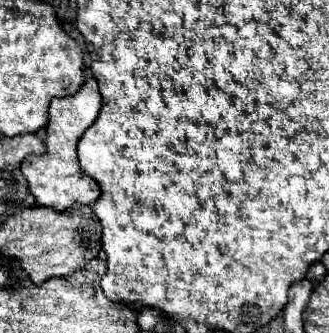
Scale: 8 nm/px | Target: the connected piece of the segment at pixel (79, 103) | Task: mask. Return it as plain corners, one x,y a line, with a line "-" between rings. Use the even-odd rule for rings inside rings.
95,78
87,80
73,96
51,100
45,138
47,152
43,156
27,156
21,164
21,170
29,182
29,190
39,206
51,206
59,212
65,212
73,204
92,206
99,198
101,194
99,184
81,170
77,160
77,142
83,136
83,132
97,120
99,110
101,110
101,96

